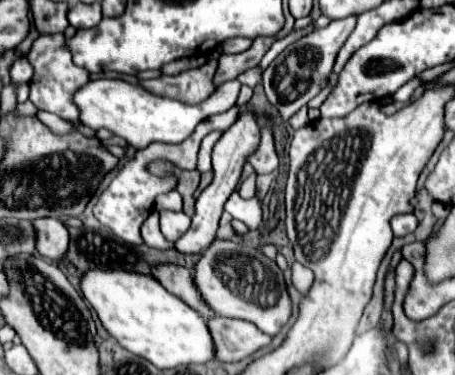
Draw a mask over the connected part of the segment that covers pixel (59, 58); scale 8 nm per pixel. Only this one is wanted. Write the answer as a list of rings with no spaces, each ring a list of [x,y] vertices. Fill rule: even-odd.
[[[63,33],[59,35],[39,35],[27,55],[29,63],[33,65],[35,69],[35,75],[31,79],[31,103],[37,107],[37,109],[43,109],[43,111],[51,111],[55,115],[59,115],[61,119],[79,119],[79,109],[73,105],[73,93],[83,87],[87,81],[89,81],[89,73],[83,71],[81,67],[77,67],[73,61],[71,61],[71,53],[63,47],[65,45],[65,37]]]

